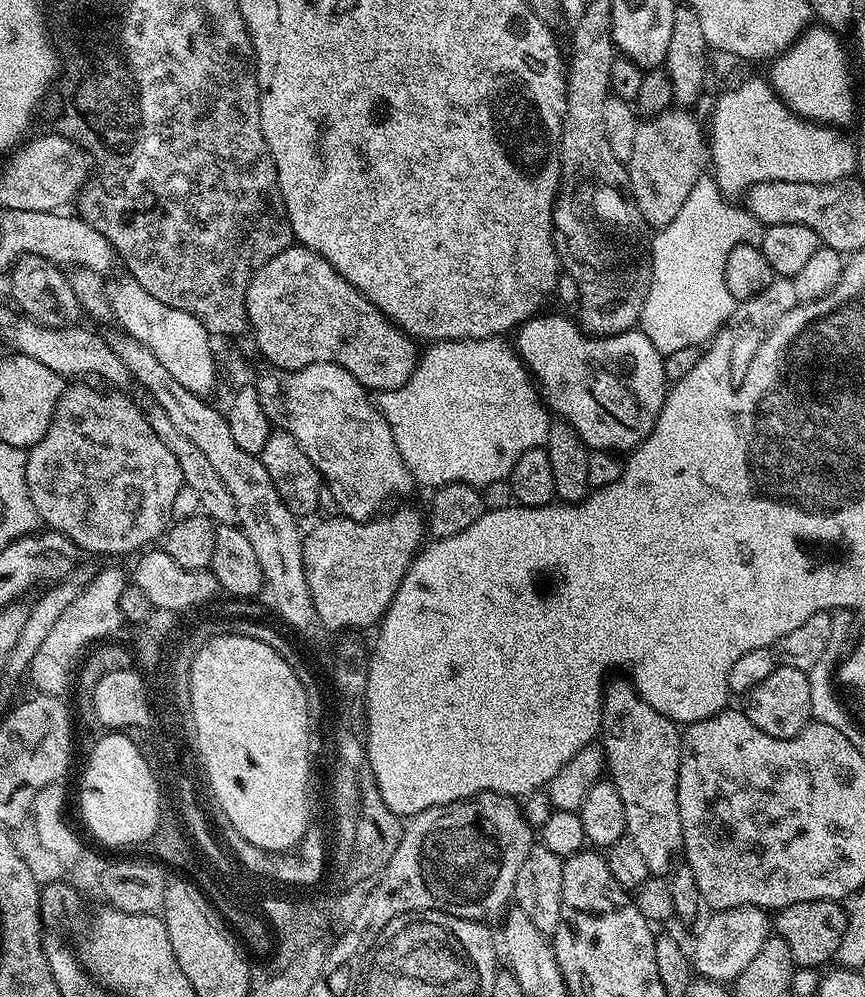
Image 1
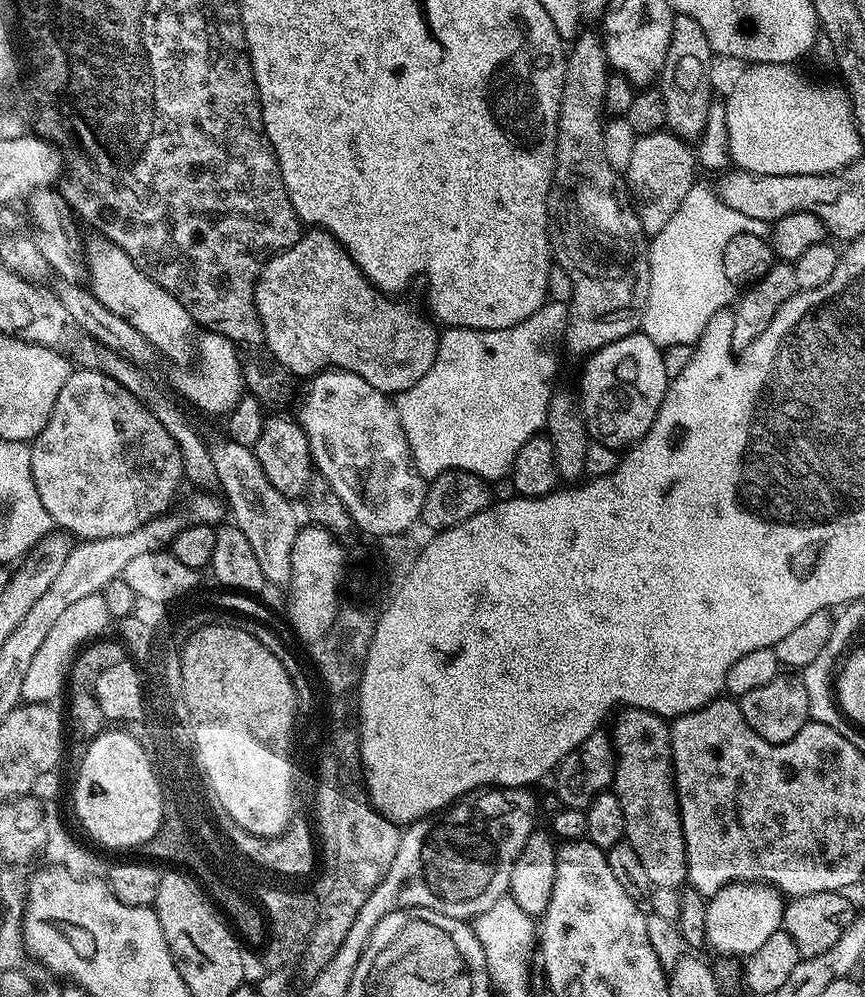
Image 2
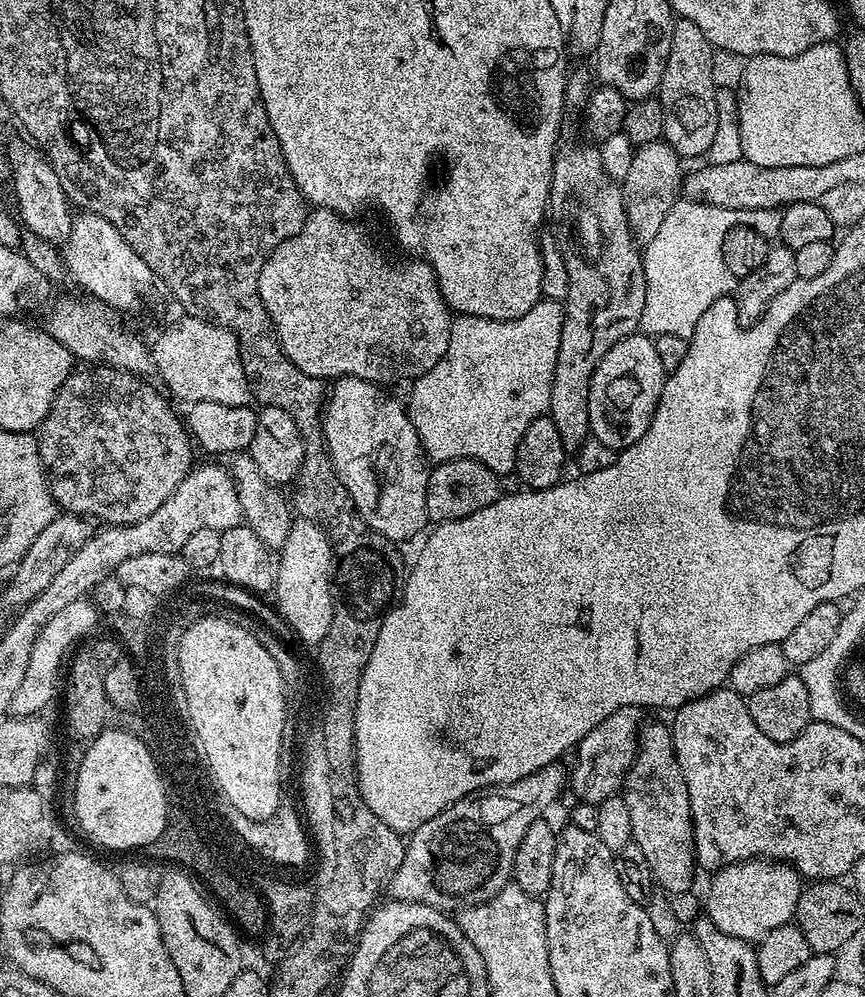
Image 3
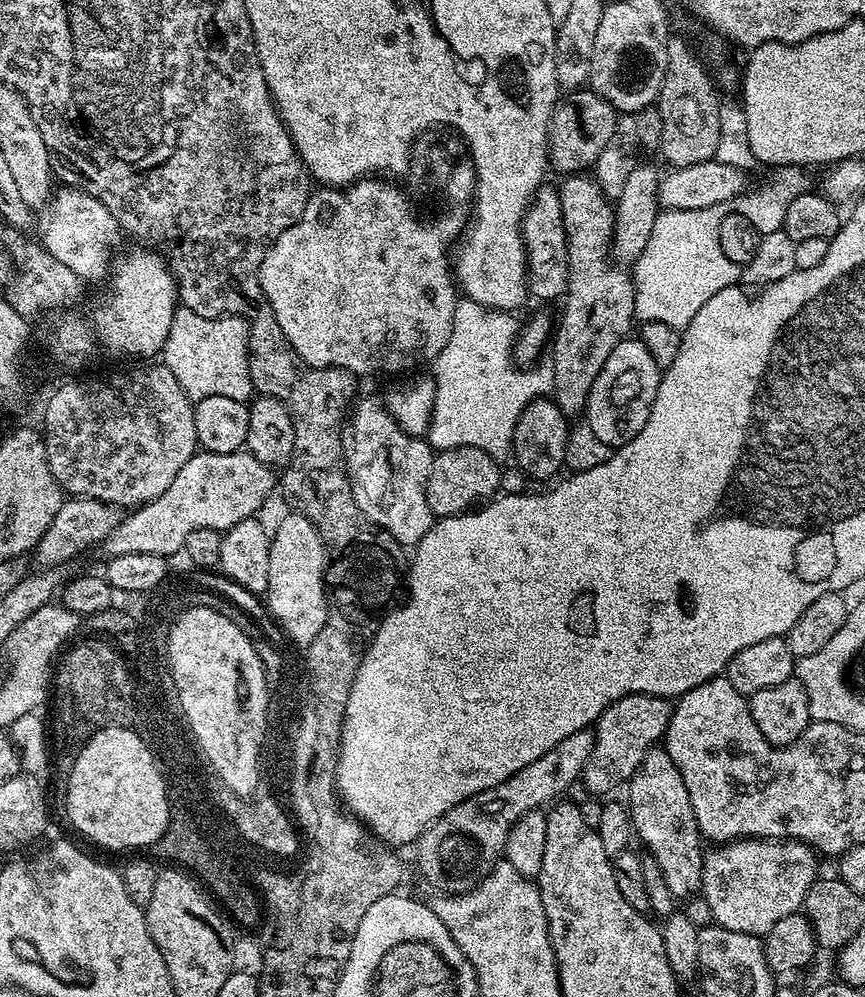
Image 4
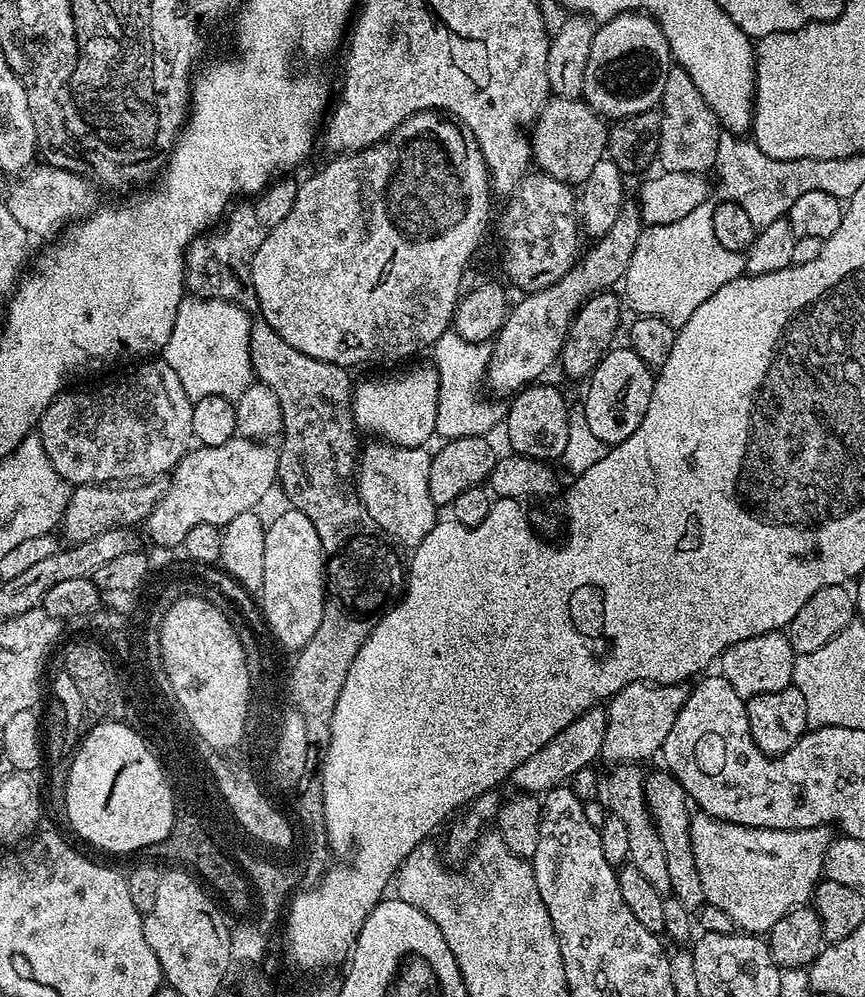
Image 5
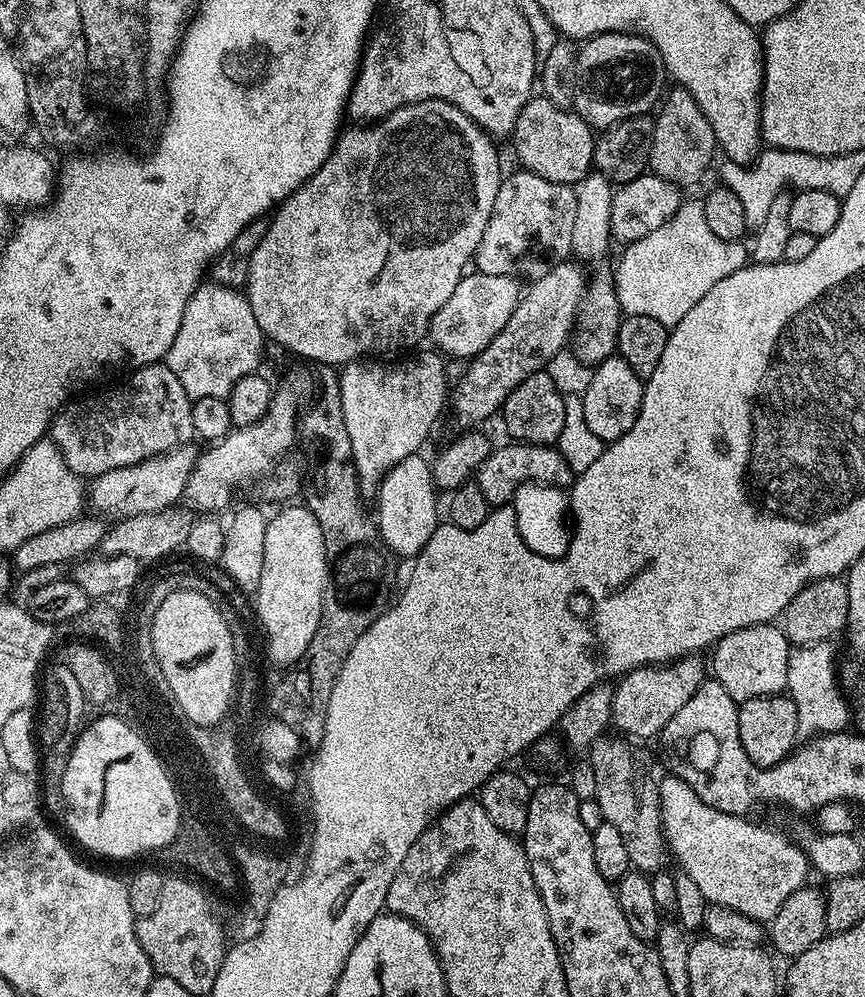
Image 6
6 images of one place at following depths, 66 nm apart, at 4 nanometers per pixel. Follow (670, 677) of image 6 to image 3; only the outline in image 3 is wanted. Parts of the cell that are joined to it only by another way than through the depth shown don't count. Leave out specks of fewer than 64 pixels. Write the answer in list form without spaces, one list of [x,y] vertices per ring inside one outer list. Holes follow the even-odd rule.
[[[639,708],[614,710],[606,722],[598,722],[586,738],[576,745],[574,757],[576,765],[570,768],[570,792],[581,804],[601,804],[606,798],[617,795],[624,787],[630,766],[636,757],[636,745],[642,727],[642,715]]]

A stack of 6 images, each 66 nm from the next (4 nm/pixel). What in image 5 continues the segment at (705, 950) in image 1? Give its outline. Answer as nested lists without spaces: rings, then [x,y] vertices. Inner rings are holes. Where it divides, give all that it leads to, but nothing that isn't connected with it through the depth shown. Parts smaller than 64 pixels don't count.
[[[697,811],[695,815],[689,819],[688,829],[690,830],[690,846],[694,852],[694,866],[698,866],[698,878],[702,878],[702,890],[704,891],[704,899],[709,904],[718,906],[718,910],[722,910],[732,920],[733,925],[737,929],[743,930],[748,934],[767,934],[774,926],[774,922],[778,922],[791,908],[799,908],[807,905],[813,899],[816,885],[822,879],[823,856],[828,847],[838,836],[837,829],[831,824],[823,824],[820,826],[820,832],[811,832],[809,828],[795,828],[794,830],[774,830],[773,828],[751,828],[750,826],[742,826],[741,824],[731,824],[725,820],[715,820],[713,816],[707,816],[705,812]]]

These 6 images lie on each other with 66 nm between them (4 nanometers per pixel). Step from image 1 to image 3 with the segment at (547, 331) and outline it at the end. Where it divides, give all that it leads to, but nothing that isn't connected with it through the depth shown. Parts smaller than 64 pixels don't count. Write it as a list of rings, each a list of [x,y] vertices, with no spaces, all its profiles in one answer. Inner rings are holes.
[[[633,334],[617,342],[598,362],[590,382],[590,426],[595,440],[617,450],[638,442],[654,418],[665,379],[662,358],[647,335]]]

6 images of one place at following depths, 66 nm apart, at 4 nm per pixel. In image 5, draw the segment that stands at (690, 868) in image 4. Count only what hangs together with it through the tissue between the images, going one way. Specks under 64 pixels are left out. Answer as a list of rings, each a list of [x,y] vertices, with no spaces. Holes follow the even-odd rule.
[[[659,770],[649,771],[644,777],[644,798],[648,803],[648,813],[653,818],[662,840],[662,850],[666,850],[666,867],[670,873],[671,895],[689,910],[699,910],[704,907],[704,891],[702,878],[698,878],[698,866],[694,866],[694,852],[690,846],[690,801],[684,792],[684,787],[673,778],[671,772]]]

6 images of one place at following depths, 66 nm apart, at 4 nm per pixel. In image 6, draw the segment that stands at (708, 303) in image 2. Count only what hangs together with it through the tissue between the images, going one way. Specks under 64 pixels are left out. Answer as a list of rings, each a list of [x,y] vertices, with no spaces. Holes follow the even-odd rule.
[[[685,199],[666,226],[658,226],[646,238],[631,241],[621,254],[614,267],[621,313],[655,318],[671,330],[701,298],[706,298],[706,290],[714,282],[730,278],[734,270],[749,263],[749,249],[742,245],[740,240],[723,240],[713,234],[706,223],[703,203],[699,199]]]

